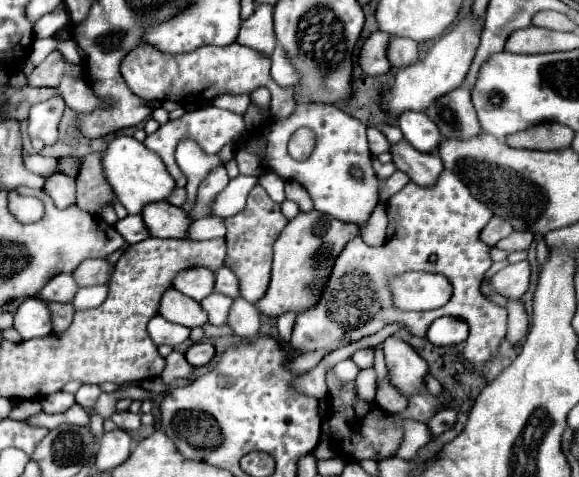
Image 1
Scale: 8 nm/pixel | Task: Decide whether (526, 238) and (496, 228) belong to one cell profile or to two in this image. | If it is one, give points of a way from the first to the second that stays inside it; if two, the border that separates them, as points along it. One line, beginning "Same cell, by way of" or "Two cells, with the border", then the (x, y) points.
Two cells, with the border (495, 247), (495, 245), (500, 240), (507, 238), (513, 231)

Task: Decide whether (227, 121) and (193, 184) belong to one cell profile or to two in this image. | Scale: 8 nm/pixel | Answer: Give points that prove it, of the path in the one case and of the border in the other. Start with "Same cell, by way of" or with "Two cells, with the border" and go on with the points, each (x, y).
Two cells, with the border (185, 187), (187, 184), (186, 175), (180, 170), (175, 159), (175, 151), (178, 144), (182, 140), (190, 139), (197, 142), (206, 154), (219, 153)

